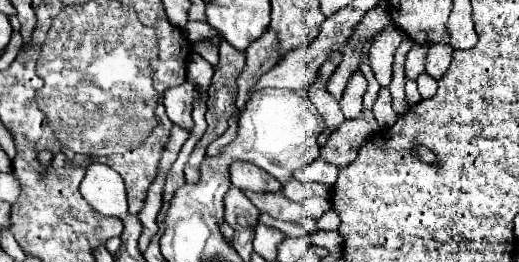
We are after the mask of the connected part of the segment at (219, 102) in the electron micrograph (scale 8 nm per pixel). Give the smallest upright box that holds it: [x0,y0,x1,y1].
[185,42,245,182]

